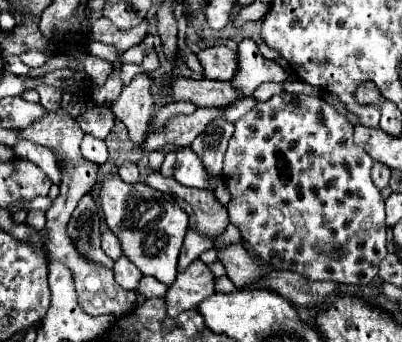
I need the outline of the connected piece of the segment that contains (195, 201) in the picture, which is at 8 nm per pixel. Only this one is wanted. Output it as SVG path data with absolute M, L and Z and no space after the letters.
M152 173L144 181L148 187L164 191L174 197L174 201L188 213L190 217L190 227L196 229L198 233L210 237L212 241L218 239L230 219L226 207L216 199L214 191L210 189L188 189L180 185L174 177L164 177L162 173Z

